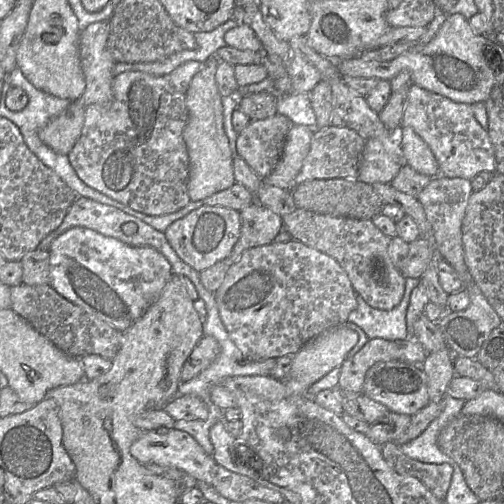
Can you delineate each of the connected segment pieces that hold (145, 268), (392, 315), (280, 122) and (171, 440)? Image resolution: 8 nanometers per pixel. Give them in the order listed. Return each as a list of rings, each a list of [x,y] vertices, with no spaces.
[[[73,227],[59,235],[48,252],[49,286],[119,332],[143,315],[172,277],[169,262],[155,248],[131,246],[84,227]]]
[[[408,278],[402,301],[391,310],[381,310],[368,305],[356,293],[357,307],[350,312],[348,322],[358,325],[369,339],[383,338],[389,341],[408,338],[406,313],[412,290],[420,279]]]
[[[276,113],[267,119],[250,120],[247,126],[237,133],[236,151],[238,155],[261,179],[267,177],[277,165],[292,126],[293,123],[286,116]]]
[[[173,428],[144,431],[130,447],[131,455],[141,464],[154,463],[179,469],[198,482],[212,485],[216,462],[188,433]]]

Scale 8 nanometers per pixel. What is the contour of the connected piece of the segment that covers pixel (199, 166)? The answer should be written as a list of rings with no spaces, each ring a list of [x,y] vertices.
[[[217,55],[210,56],[193,76],[186,93],[187,122],[183,139],[189,158],[187,192],[191,201],[203,200],[236,182],[233,174],[233,156],[223,125],[222,97],[215,80],[218,62]]]

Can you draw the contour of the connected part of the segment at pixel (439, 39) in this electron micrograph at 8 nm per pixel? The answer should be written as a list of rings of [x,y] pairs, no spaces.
[[[460,13],[450,14],[433,39],[426,45],[416,45],[390,61],[365,61],[359,56],[340,59],[337,68],[344,78],[363,77],[392,80],[407,71],[412,83],[432,93],[458,103],[485,102],[495,82],[495,73],[485,56],[486,44],[492,40],[473,31],[469,20]]]

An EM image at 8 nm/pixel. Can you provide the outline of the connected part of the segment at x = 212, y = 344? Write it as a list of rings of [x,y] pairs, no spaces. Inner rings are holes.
[[[204,334],[182,367],[180,383],[189,382],[197,377],[214,362],[220,351],[218,341],[214,337]]]

